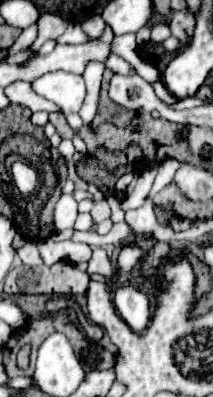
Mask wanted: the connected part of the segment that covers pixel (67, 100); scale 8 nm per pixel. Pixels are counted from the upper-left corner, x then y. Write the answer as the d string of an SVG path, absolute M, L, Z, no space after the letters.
M54 71L42 75L32 83L32 89L38 95L46 97L48 101L56 103L64 115L78 113L86 97L84 77L66 71Z

